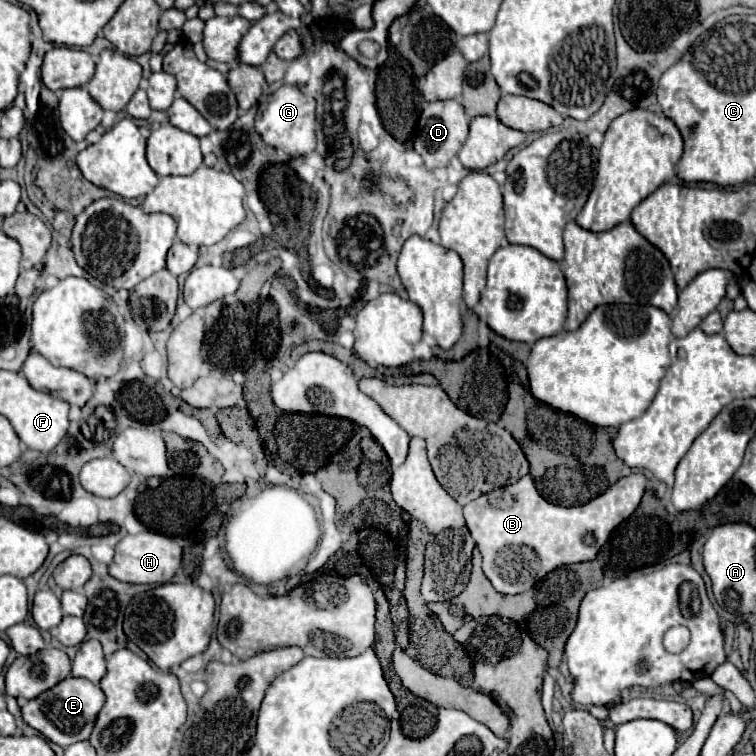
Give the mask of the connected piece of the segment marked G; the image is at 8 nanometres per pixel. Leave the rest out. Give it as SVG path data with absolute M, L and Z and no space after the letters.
M281 86L259 102L255 116L255 130L265 144L283 148L287 154L309 154L315 148L315 98L303 94L299 88Z

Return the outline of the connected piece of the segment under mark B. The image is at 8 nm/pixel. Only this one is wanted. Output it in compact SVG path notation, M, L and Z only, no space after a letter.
M633 472L587 504L567 508L547 502L527 474L515 484L497 488L469 502L463 514L481 550L483 572L493 588L501 594L519 594L559 566L595 560L611 532L637 510L645 488L647 478L641 472Z

